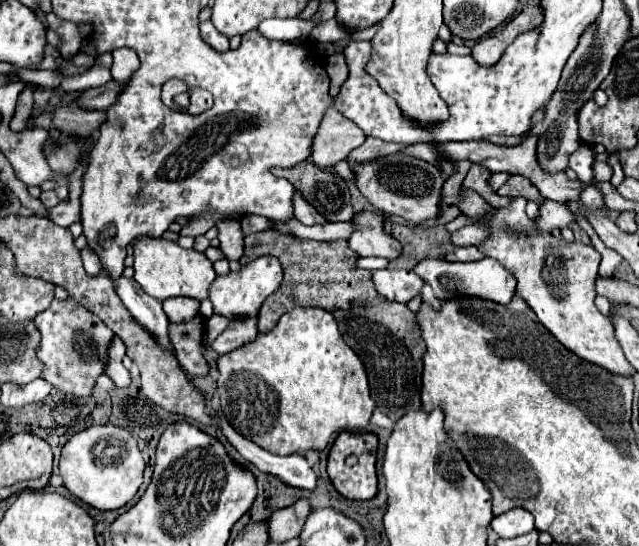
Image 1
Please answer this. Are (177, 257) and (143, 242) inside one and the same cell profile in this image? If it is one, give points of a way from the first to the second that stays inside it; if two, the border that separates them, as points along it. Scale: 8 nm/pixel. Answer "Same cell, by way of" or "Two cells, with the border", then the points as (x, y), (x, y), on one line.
Same cell, by way of (170, 259)

